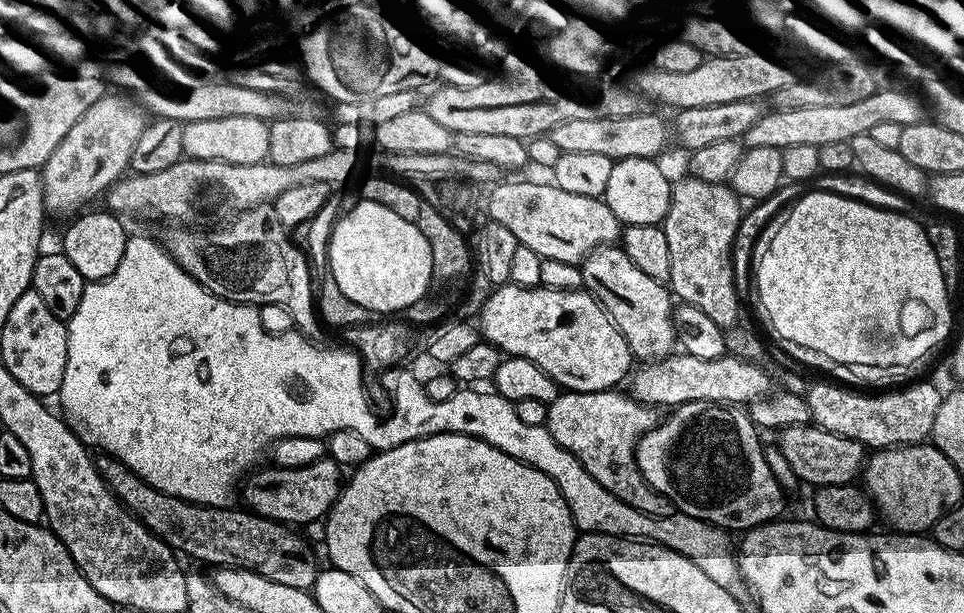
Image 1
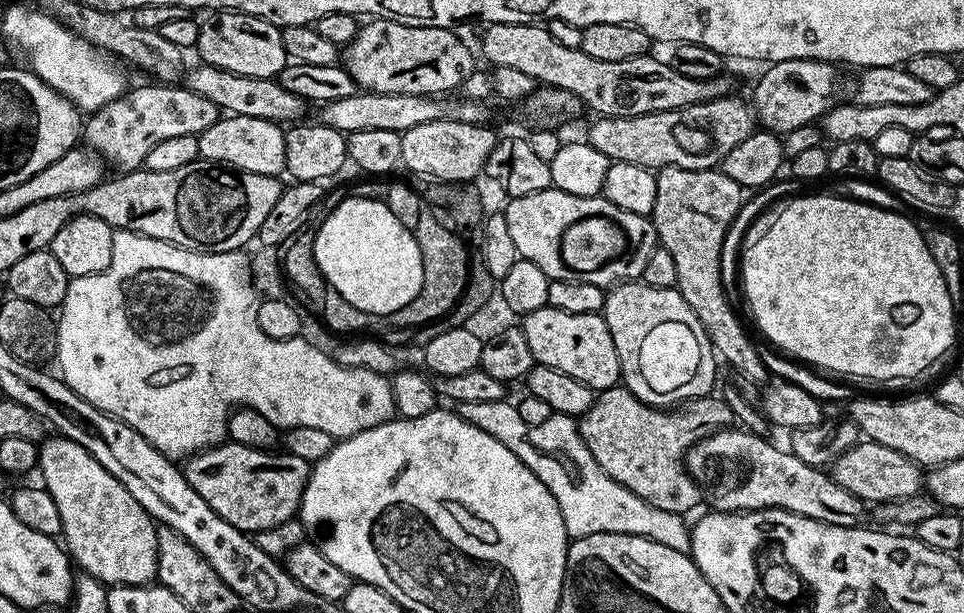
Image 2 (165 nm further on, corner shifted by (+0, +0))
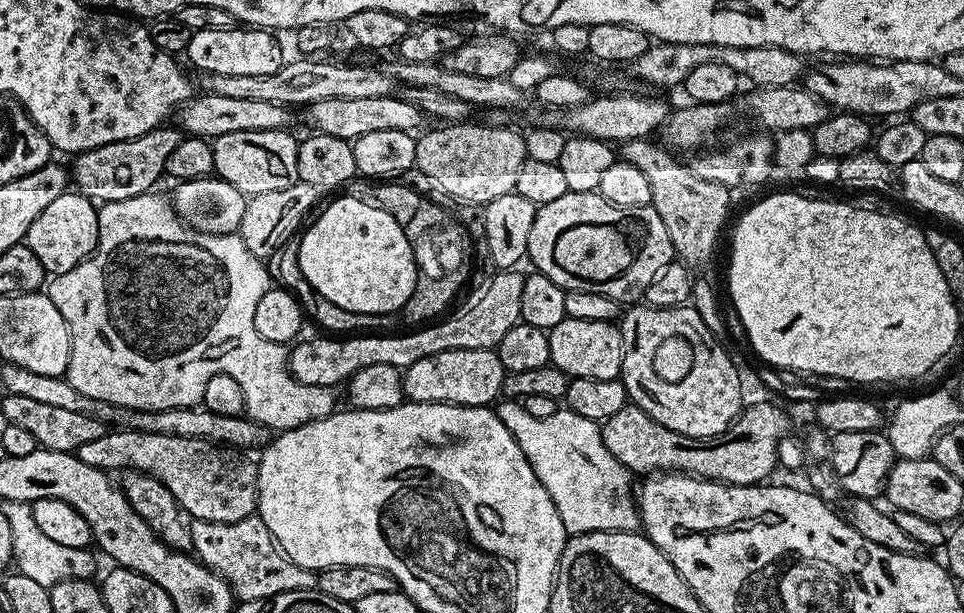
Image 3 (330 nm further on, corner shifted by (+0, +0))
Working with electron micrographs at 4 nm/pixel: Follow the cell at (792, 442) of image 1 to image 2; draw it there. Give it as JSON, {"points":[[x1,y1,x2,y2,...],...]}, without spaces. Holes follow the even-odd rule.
{"points":[[867,438,836,457,830,475,835,484,842,486,842,490,850,490,850,494,872,506,906,499,922,488,921,465,906,458,906,454,898,454,898,450,890,450,890,446,882,446]]}

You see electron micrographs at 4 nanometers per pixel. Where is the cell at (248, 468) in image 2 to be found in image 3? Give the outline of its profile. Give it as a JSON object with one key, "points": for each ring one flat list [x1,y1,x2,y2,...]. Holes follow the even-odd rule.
{"points":[[108,430,102,438,94,438,94,442,86,442,76,451,75,455,86,466,94,466,105,470,120,468,119,470,135,470,145,472,162,482,174,498,181,504,193,520,206,522,238,522,242,518,253,515,256,507,256,469,257,465,243,460,241,453,229,450,224,446,217,446,198,437,167,436,162,433,138,433,130,431]]}

